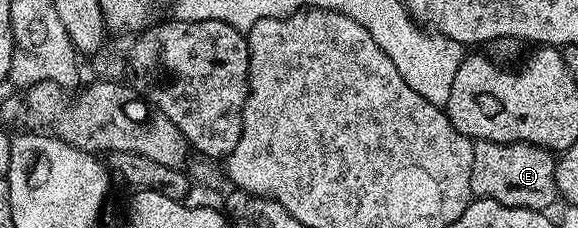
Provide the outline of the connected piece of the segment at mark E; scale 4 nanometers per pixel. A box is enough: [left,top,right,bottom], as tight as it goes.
[470,140,559,210]

